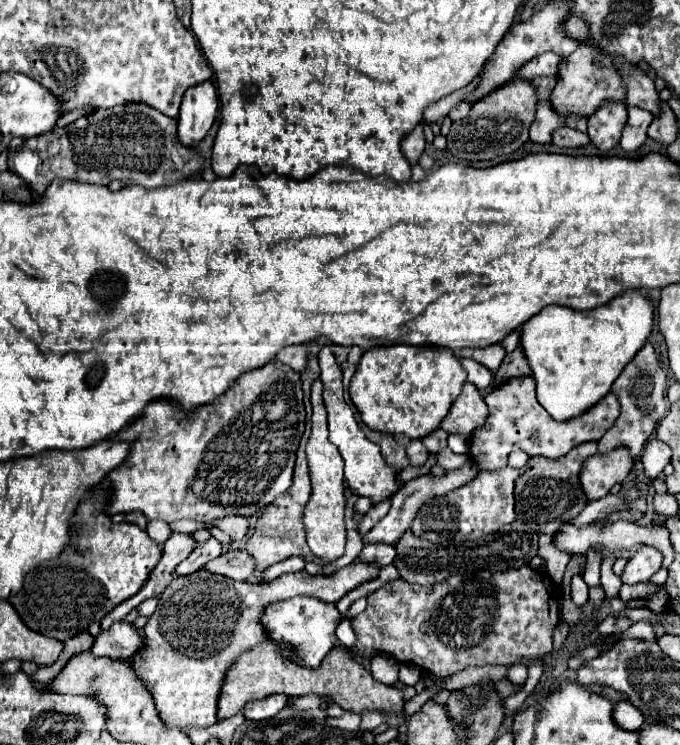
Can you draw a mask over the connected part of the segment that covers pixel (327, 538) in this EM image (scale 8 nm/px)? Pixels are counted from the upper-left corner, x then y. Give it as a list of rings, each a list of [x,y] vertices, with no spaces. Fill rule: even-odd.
[[[320,380],[312,384],[312,436],[306,446],[310,480],[312,480],[312,498],[304,510],[304,526],[310,550],[322,558],[324,562],[334,562],[344,556],[346,550],[346,526],[344,526],[344,510],[346,510],[346,496],[344,496],[344,460],[334,444],[328,442],[328,418],[326,408],[320,398]]]

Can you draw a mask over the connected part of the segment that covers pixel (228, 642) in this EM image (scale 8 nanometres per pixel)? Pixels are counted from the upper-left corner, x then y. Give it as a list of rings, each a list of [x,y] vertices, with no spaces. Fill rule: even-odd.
[[[354,562],[330,576],[312,576],[300,570],[282,574],[268,584],[236,582],[204,570],[176,576],[144,626],[146,646],[134,656],[132,664],[152,692],[160,718],[168,726],[210,726],[218,722],[216,708],[228,664],[232,664],[240,652],[268,640],[268,632],[264,632],[264,624],[260,624],[260,616],[268,604],[300,594],[316,596],[324,602],[338,602],[350,590],[374,580],[378,574],[380,566],[374,562]]]

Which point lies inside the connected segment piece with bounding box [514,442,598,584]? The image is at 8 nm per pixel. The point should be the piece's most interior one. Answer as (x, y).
(548, 494)

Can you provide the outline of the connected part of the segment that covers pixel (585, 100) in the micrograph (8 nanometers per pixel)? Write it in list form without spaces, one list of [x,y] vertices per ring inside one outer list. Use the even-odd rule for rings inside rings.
[[[578,46],[576,52],[564,58],[558,66],[558,84],[552,90],[552,108],[560,114],[574,112],[580,116],[590,116],[602,100],[624,100],[624,84],[610,62],[594,48]]]

